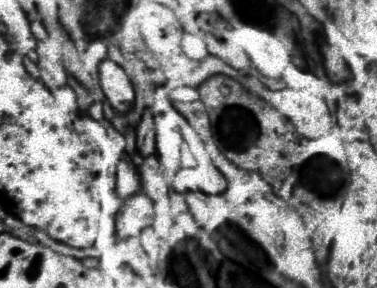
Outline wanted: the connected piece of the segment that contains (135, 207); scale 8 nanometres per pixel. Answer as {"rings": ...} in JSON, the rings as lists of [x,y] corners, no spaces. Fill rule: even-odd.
{"rings":[[[138,194],[128,198],[124,210],[118,218],[118,232],[122,238],[138,236],[144,228],[148,228],[154,220],[154,202],[146,194]]]}

